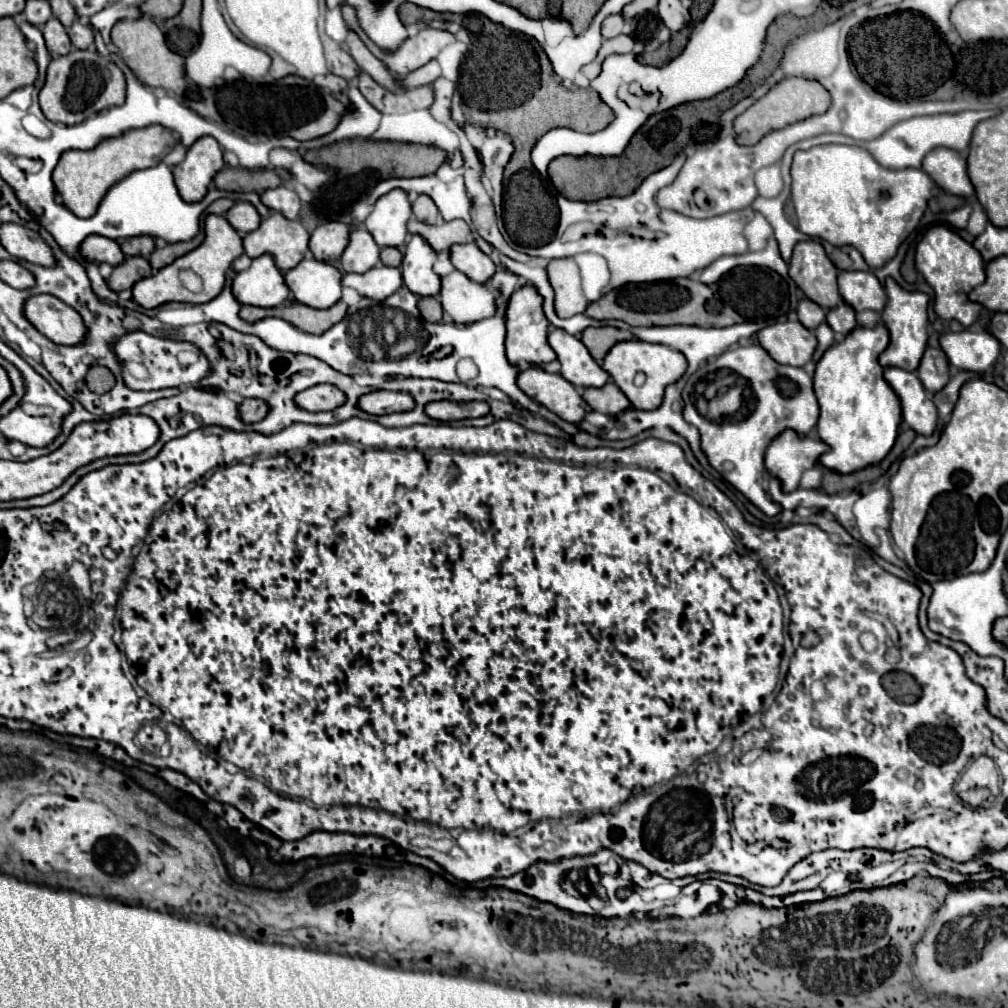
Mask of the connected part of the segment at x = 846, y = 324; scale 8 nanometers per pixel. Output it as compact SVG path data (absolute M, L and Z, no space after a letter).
M840 303L838 307L828 311L826 323L832 327L832 331L838 331L838 333L846 335L856 327L856 313L854 313L854 309L850 305Z

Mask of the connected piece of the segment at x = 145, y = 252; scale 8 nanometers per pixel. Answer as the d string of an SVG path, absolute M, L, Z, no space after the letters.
M146 235L130 237L130 239L122 241L120 247L122 247L124 255L140 255L140 257L148 259L152 255L152 251L154 251L154 239L146 237Z

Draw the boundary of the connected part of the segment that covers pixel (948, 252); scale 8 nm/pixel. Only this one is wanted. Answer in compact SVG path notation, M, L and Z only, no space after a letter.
M936 225L926 231L922 241L916 247L916 269L924 275L928 285L934 289L934 311L942 321L958 321L964 327L970 327L978 315L980 305L968 299L968 293L984 283L984 261L980 253L966 243L958 233L944 225Z

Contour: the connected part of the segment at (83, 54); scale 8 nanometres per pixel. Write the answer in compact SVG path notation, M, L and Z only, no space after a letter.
M72 49L68 55L50 61L46 83L40 91L40 109L48 121L76 125L106 107L122 105L124 95L126 95L126 81L122 71L114 63L106 61L96 51L92 53L88 49L86 51Z

